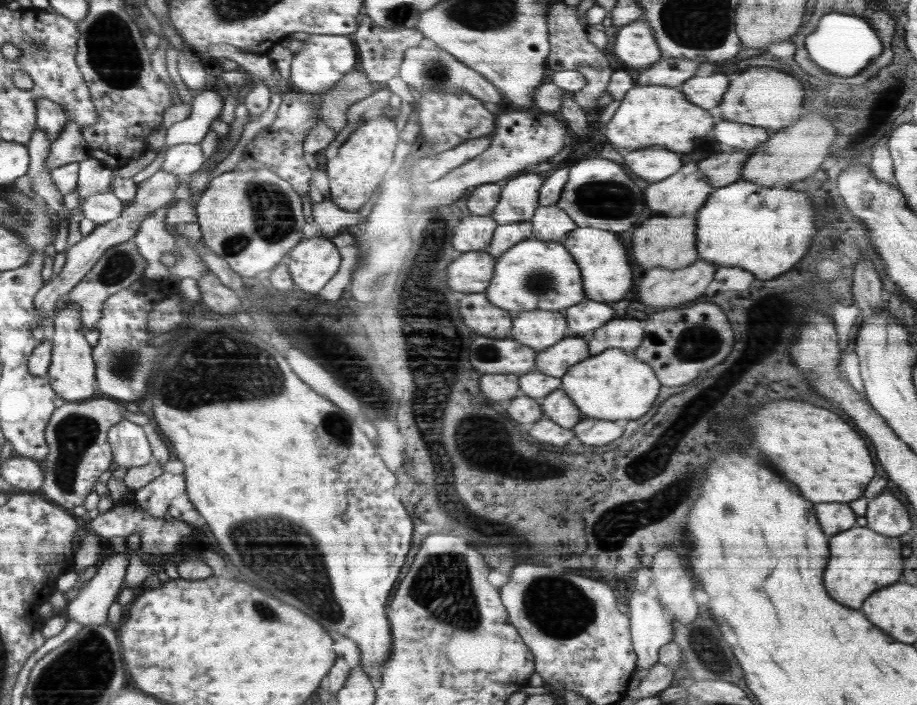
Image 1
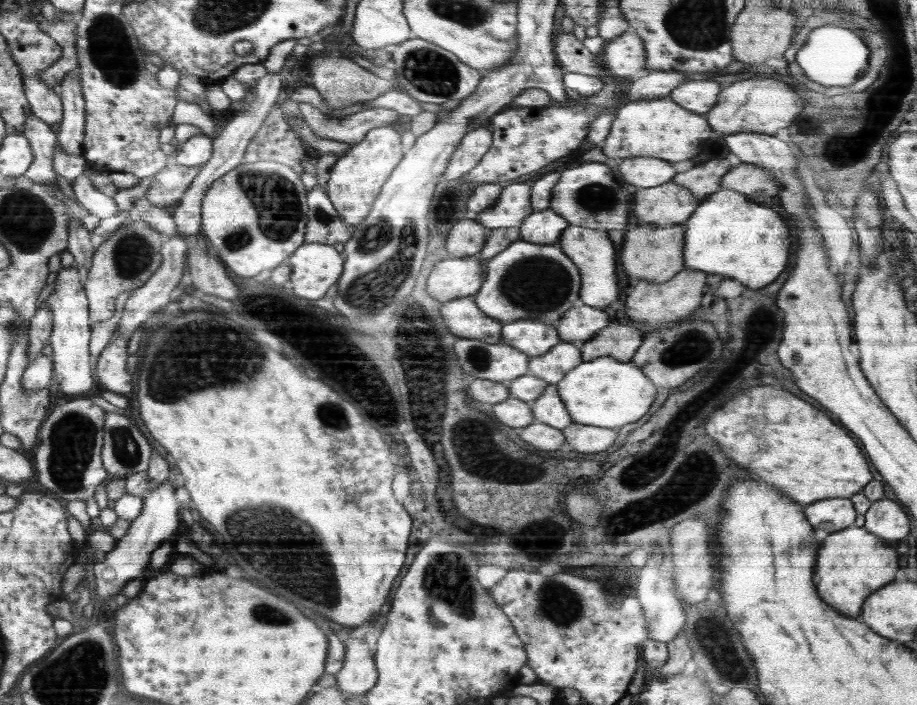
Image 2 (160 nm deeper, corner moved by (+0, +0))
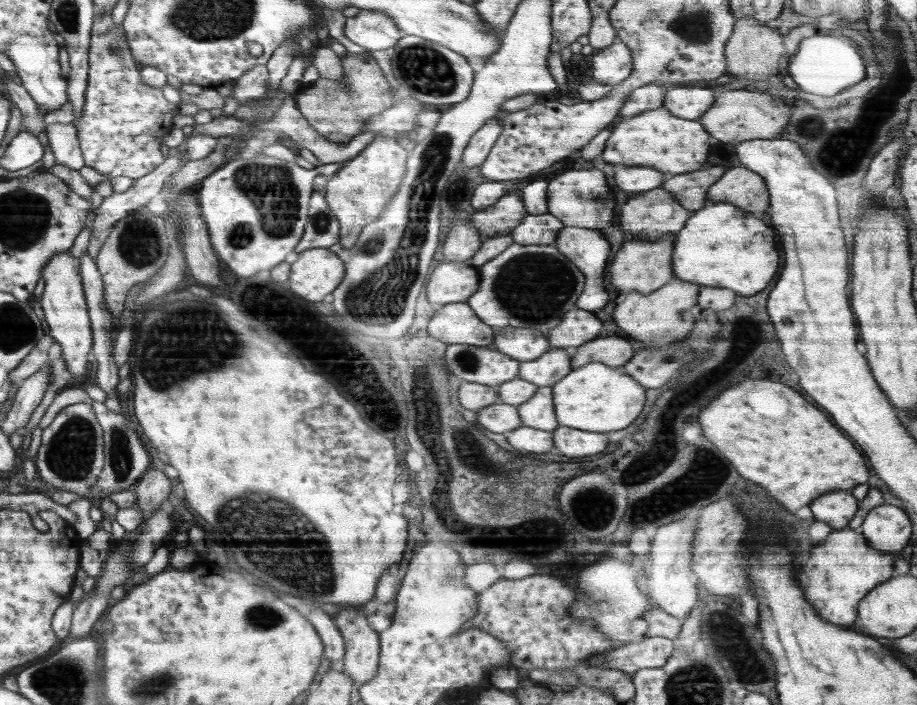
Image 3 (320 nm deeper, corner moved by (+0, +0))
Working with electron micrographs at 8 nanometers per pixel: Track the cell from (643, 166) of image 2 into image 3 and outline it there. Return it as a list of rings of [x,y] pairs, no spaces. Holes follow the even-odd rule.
[[[622,166],[620,170],[616,168],[614,182],[624,192],[630,192],[632,194],[638,192],[640,194],[640,192],[658,188],[664,182],[664,174],[658,172],[658,170],[652,170],[652,168],[640,168],[640,166],[628,168],[628,166]]]

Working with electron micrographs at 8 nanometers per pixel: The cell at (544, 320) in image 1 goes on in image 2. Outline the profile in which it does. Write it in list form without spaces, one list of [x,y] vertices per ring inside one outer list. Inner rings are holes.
[[[518,320],[503,325],[501,342],[525,352],[530,357],[536,357],[560,343],[555,324],[542,324],[537,320]]]

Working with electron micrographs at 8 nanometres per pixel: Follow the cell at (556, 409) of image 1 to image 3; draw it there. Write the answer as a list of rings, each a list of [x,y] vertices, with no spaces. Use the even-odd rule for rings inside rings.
[[[539,387],[524,404],[518,407],[522,424],[538,430],[553,431],[558,425],[552,387]]]

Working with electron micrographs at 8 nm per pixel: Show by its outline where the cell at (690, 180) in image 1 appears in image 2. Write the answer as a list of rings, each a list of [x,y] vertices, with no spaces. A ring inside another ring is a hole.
[[[672,182],[639,189],[633,196],[634,216],[639,224],[652,224],[658,228],[683,225],[700,203],[688,189]]]

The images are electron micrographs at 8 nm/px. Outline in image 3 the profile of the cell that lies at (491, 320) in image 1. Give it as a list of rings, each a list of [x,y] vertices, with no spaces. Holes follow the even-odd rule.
[[[465,302],[450,303],[435,311],[427,324],[427,332],[446,344],[472,344],[490,347],[494,328],[484,324]]]

